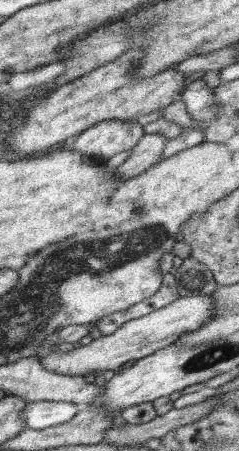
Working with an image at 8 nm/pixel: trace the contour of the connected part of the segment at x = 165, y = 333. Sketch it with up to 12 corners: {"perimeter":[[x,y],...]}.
{"perimeter":[[179,296],[113,334],[39,356],[59,375],[114,370],[209,322],[213,296]]}

